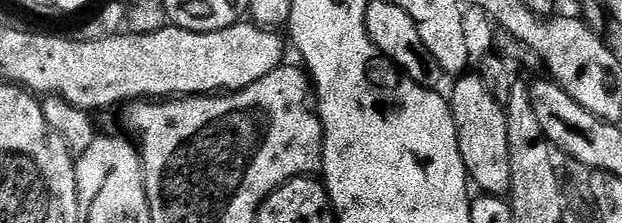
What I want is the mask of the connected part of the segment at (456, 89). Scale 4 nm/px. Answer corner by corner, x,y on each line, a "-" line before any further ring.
476,74
462,75
454,79
452,84
453,89
447,92
447,99
455,118
459,154
472,187
486,196
504,197
511,182
511,158
507,146
507,118
502,101
492,96
490,87

